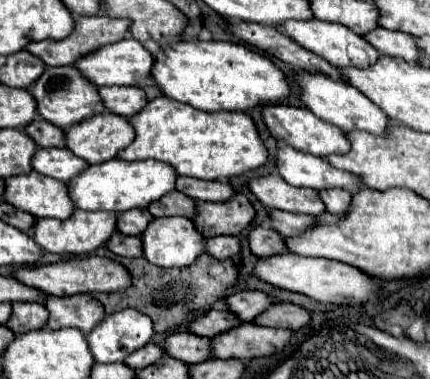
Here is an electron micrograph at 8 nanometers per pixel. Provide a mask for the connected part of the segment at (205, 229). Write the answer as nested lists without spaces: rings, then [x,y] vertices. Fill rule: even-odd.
[[[235,193],[223,203],[197,203],[197,215],[193,223],[203,237],[217,235],[237,235],[241,233],[255,217],[255,211],[249,199],[241,193]]]

